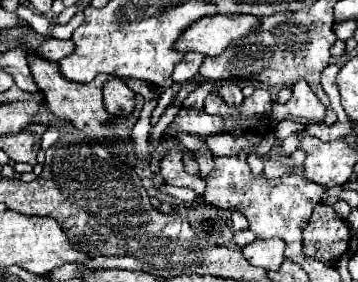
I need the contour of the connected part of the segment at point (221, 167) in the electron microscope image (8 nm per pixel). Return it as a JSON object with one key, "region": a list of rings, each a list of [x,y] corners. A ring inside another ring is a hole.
{"region":[[[238,152],[234,156],[216,156],[214,170],[206,178],[206,194],[204,200],[216,208],[238,210],[250,222],[250,230],[256,238],[282,238],[286,242],[286,258],[292,262],[302,260],[302,230],[306,228],[314,206],[320,202],[324,186],[310,182],[302,174],[282,176],[282,178],[266,178],[264,174],[254,178],[252,170],[246,162],[246,154]]]}

